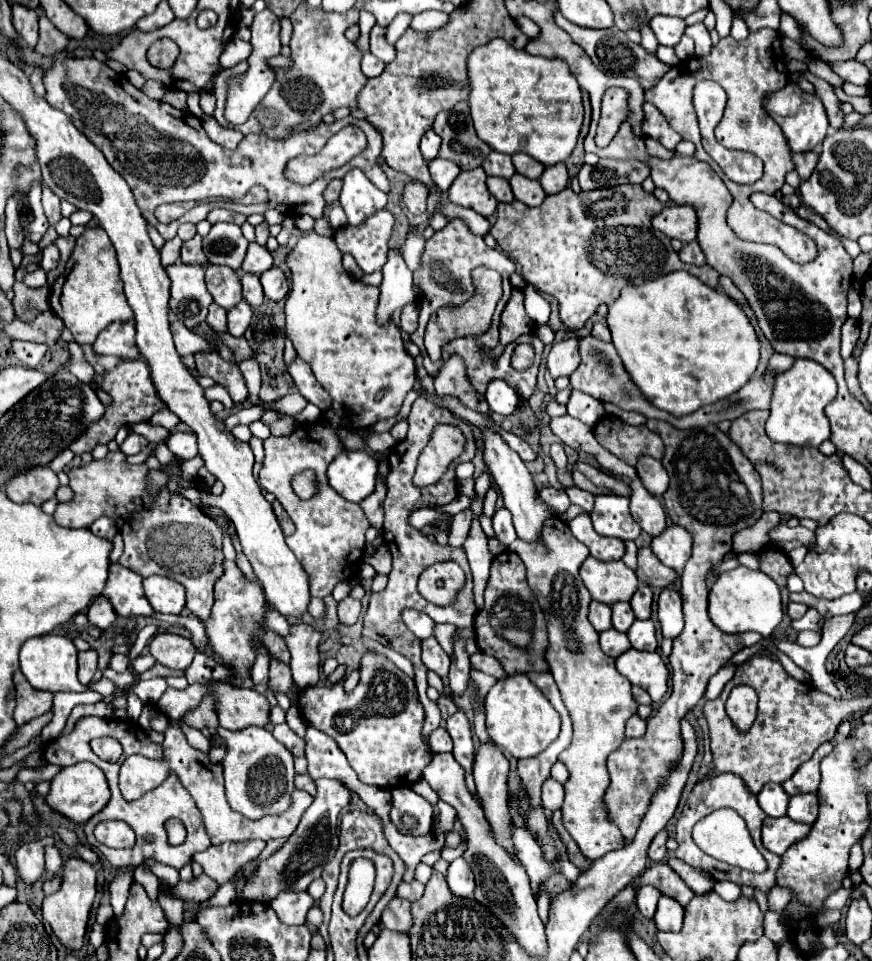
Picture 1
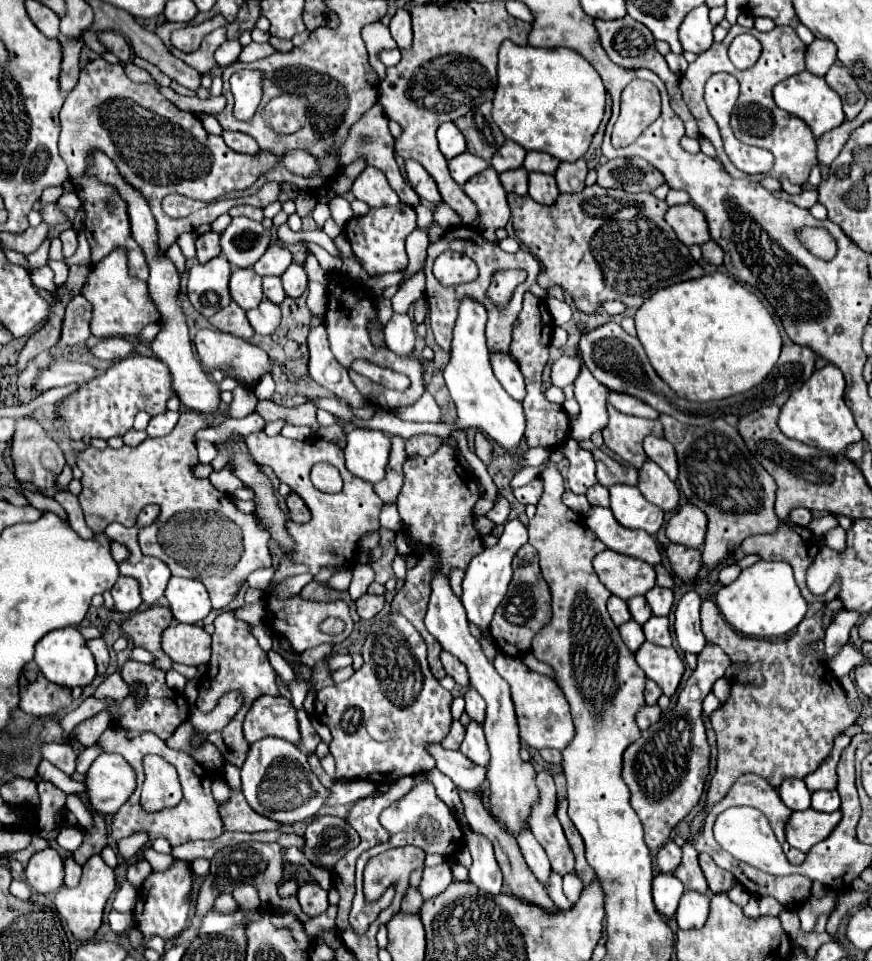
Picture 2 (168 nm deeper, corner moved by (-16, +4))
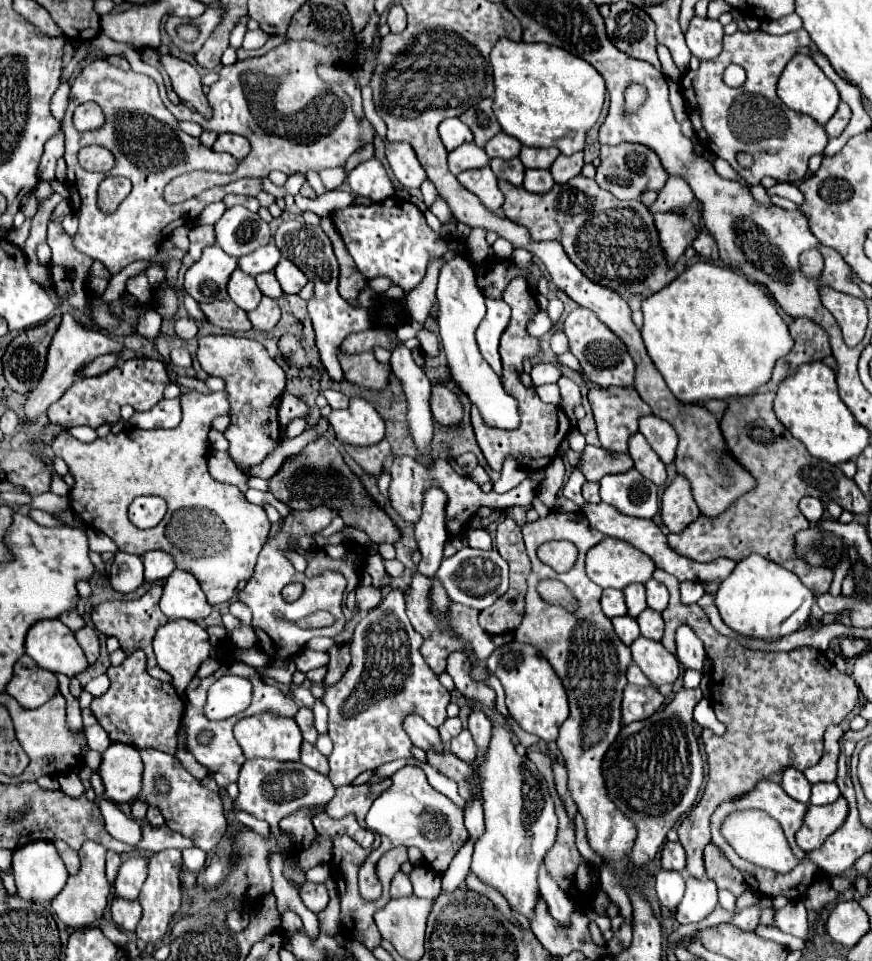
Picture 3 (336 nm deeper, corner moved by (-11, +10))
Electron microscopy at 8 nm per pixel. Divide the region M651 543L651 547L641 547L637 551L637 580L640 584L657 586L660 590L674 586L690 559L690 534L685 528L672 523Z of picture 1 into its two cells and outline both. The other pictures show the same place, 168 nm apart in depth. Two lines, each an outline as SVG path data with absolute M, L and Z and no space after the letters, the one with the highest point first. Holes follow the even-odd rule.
M672 523L660 536L653 538L651 543L652 552L664 566L683 572L692 550L691 536L685 528Z
M641 547L637 551L637 568L635 573L639 583L647 586L664 587L674 586L675 580L680 577L680 573L664 566L658 557L654 555L651 547Z

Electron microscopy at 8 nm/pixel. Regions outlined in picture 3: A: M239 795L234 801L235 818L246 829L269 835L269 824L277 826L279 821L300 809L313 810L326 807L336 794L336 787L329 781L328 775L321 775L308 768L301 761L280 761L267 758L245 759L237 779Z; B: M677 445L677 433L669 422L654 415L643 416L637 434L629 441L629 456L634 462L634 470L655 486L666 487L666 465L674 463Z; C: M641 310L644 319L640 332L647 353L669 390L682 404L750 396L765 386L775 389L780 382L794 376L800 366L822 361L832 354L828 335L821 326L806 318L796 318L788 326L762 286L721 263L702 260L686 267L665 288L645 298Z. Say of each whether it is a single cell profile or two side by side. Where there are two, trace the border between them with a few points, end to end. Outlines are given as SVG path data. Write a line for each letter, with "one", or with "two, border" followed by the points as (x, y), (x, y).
A: two, border (236, 808), (242, 808), (253, 816), (263, 819), (268, 824)
B: two, border (638, 430), (656, 455), (666, 464)
C: two, border (788, 326), (792, 346), (774, 363), (766, 385)

